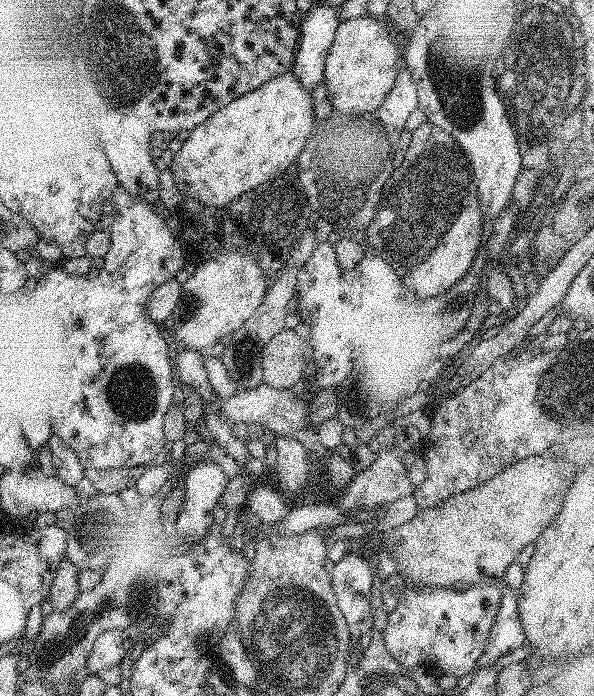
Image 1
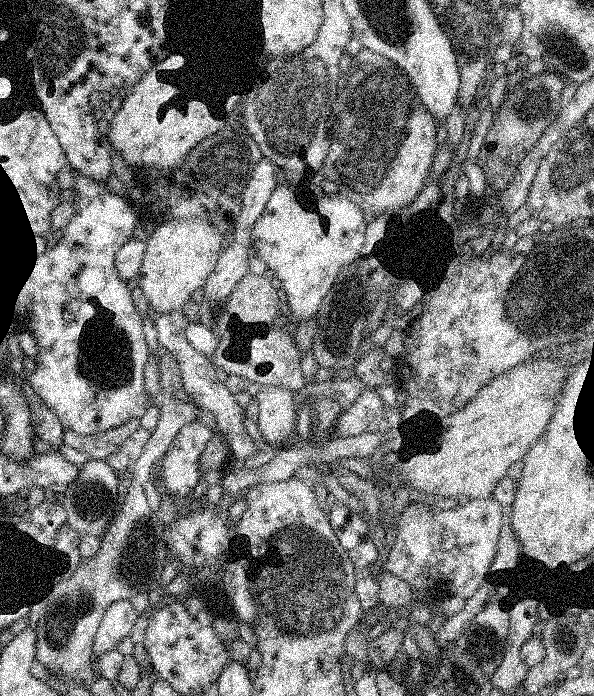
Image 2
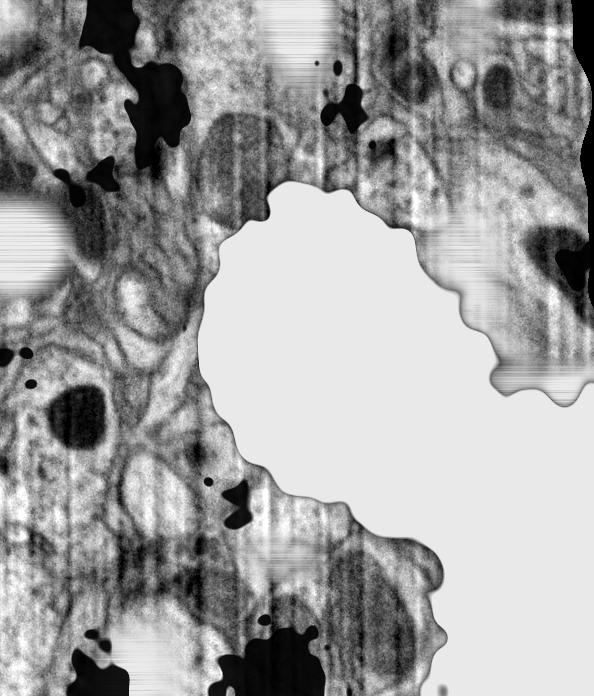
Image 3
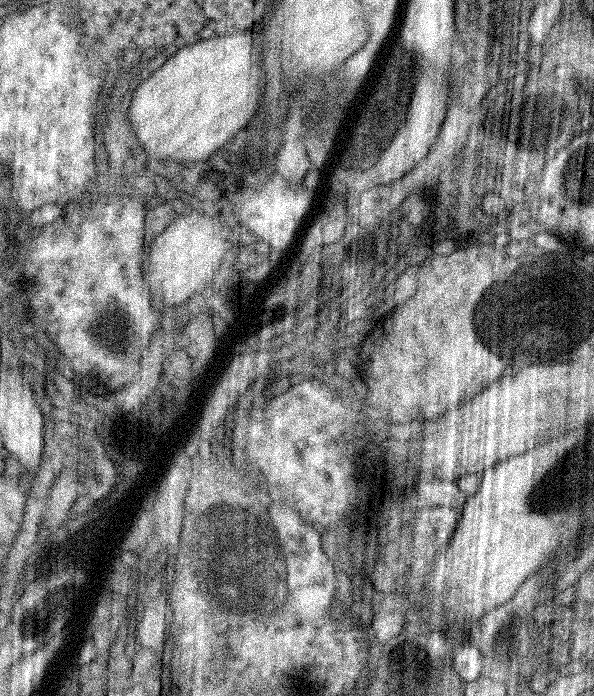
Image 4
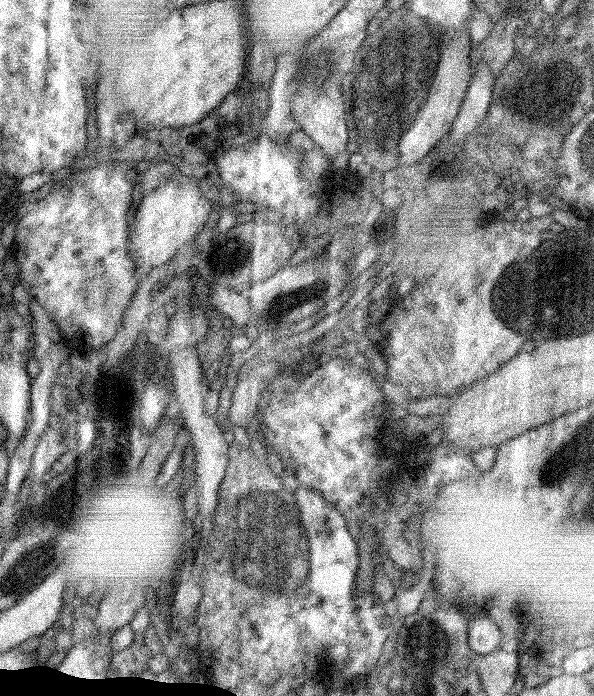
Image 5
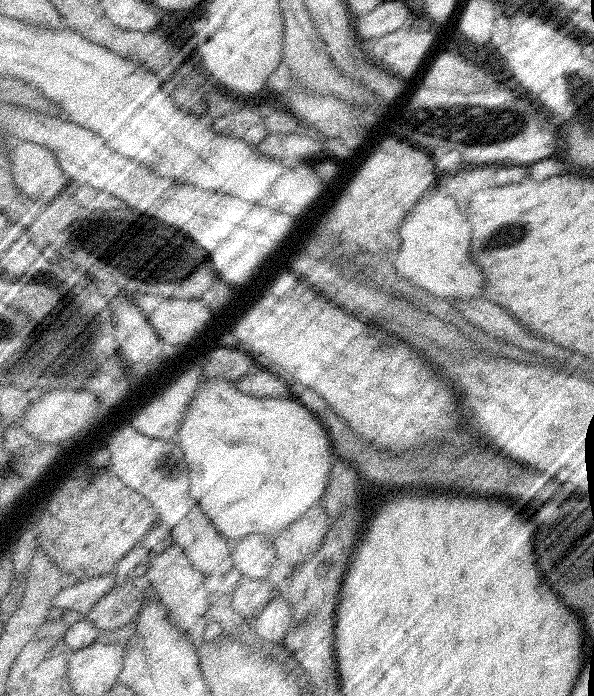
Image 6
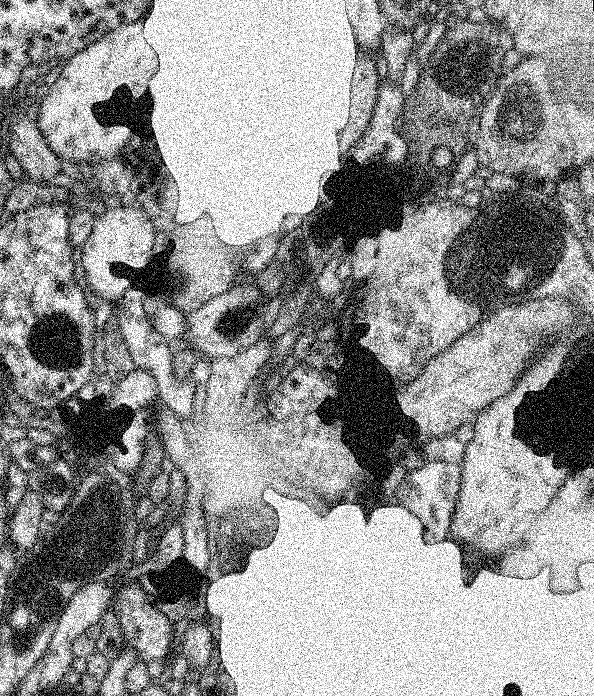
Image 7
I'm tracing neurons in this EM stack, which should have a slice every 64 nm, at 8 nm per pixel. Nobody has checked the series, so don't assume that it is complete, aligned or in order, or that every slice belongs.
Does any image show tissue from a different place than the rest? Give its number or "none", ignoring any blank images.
6

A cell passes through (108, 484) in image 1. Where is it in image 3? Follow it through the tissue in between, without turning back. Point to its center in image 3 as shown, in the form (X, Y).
(63, 337)

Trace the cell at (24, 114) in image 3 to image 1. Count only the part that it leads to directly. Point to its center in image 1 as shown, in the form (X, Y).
(107, 652)

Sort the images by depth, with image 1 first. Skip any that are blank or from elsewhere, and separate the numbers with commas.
1, 2, 3, 7, 4, 5

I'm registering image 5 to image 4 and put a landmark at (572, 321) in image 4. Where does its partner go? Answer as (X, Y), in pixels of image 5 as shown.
(589, 296)

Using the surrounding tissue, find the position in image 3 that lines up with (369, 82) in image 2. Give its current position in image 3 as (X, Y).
(373, 658)

